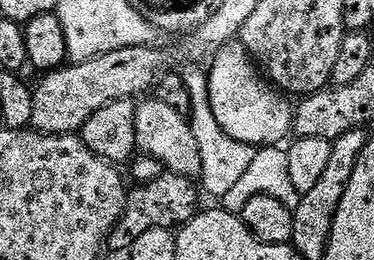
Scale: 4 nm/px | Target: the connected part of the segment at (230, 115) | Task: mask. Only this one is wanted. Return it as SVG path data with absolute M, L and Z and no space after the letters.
M228 40L224 47L212 58L212 67L208 66L209 102L210 108L214 112L214 119L221 126L222 132L226 136L233 137L234 140L241 141L242 144L255 148L274 146L283 143L283 138L290 134L292 130L293 107L289 99L281 91L277 90L263 73L258 69L252 57L249 56L247 48L239 40Z

